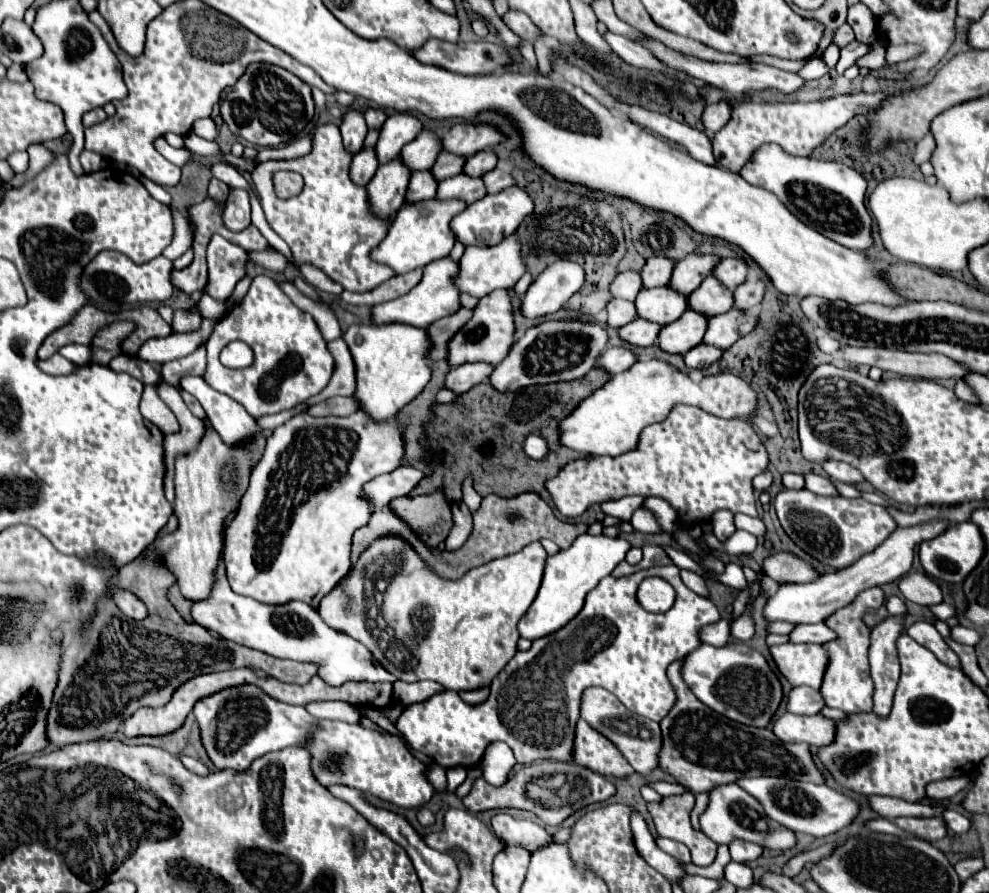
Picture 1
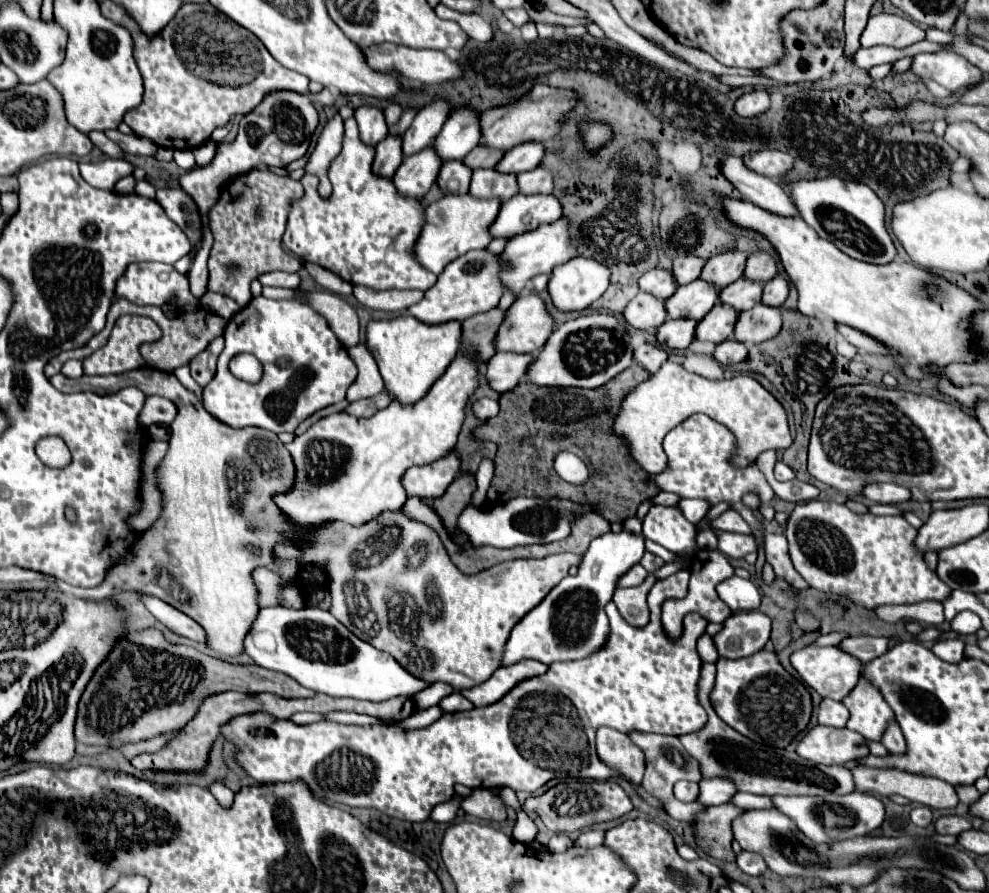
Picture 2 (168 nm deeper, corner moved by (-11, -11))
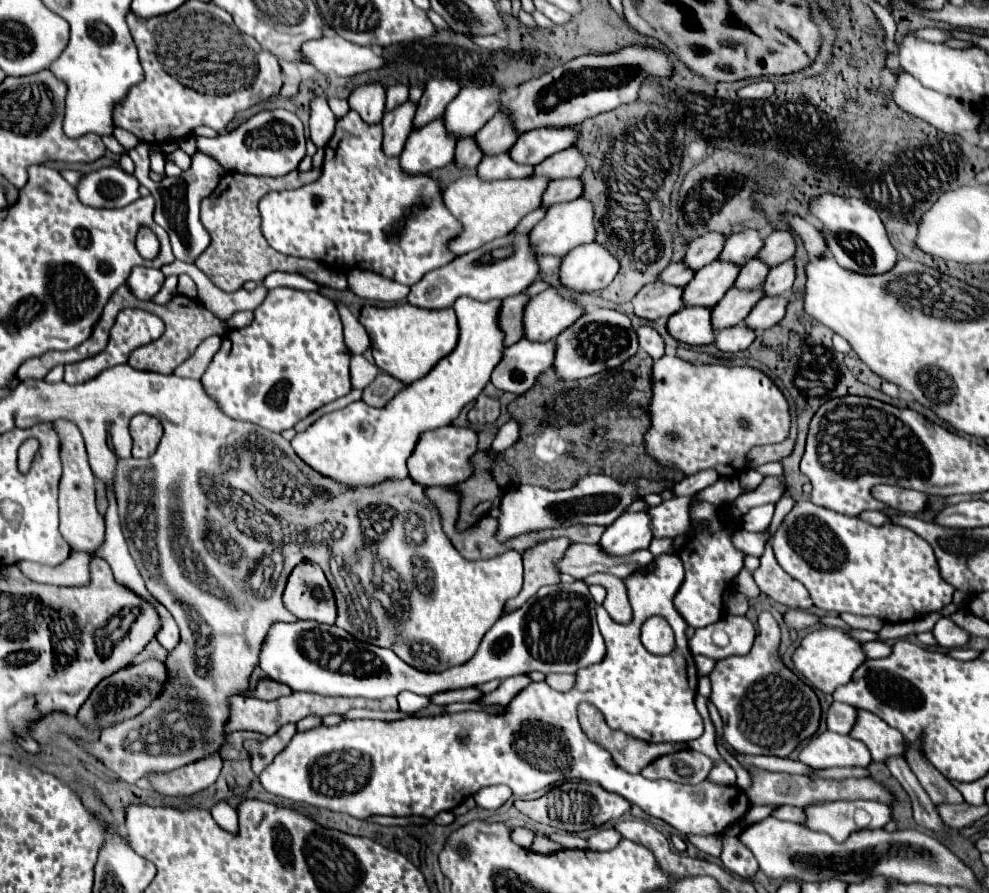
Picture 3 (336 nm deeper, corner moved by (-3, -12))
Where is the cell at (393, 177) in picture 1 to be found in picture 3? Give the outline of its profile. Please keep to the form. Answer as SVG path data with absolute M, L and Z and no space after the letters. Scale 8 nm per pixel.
M444 118L432 120L416 130L406 140L400 154L402 168L412 174L430 174L454 160L456 136L446 130Z

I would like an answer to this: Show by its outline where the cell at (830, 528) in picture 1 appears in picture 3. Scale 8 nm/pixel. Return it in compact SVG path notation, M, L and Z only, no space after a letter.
M798 500L774 532L770 546L778 564L800 580L816 608L876 616L886 622L918 620L952 602L954 588L940 576L926 540L904 526L872 526L832 510Z

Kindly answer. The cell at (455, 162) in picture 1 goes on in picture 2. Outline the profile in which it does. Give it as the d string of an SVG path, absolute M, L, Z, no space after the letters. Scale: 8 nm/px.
M478 145L464 157L464 165L470 169L492 169L502 159L502 155L502 151L492 151L488 147Z

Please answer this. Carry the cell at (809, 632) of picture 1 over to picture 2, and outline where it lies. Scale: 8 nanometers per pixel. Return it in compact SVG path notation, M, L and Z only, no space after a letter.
M846 637L842 643L838 643L842 651L848 651L862 663L870 663L872 659L880 657L888 649L888 639L884 637Z

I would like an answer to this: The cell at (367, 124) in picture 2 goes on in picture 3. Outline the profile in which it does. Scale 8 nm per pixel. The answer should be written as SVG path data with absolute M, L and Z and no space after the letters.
M364 84L358 86L350 98L350 108L356 110L368 124L376 124L384 116L384 106L386 106L386 90L380 84Z

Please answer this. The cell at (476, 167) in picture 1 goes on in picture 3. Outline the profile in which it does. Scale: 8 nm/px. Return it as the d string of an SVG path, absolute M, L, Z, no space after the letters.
M564 126L564 128L536 128L524 132L518 144L512 146L510 156L520 164L540 164L548 156L566 150L576 144L580 138L580 126Z

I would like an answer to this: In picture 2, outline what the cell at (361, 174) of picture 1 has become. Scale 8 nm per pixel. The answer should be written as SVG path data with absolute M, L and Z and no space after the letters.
M386 137L380 145L376 145L376 157L372 163L372 171L378 177L392 177L396 169L402 163L402 151L400 151L400 137Z

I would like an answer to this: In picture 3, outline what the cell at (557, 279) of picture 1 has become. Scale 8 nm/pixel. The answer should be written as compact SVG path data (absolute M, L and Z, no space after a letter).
M598 242L576 246L562 258L560 280L576 292L604 290L620 270L620 262Z

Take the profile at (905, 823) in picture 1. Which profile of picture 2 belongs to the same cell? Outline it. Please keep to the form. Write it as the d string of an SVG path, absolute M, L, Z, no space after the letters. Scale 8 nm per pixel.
M948 815L948 817L940 817L936 823L936 833L938 835L960 835L964 829L970 829L970 821L966 817L958 817L958 815Z

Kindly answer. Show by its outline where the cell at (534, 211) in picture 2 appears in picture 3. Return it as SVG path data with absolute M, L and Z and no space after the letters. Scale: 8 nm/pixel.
M560 178L560 180L552 180L548 184L548 190L544 192L542 198L542 206L550 208L556 202L568 202L578 198L584 192L584 182L580 178Z

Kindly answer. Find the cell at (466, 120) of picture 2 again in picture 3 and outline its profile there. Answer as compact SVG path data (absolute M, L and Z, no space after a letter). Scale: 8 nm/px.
M496 84L464 86L446 108L446 128L456 138L476 134L498 110L500 88L496 88Z

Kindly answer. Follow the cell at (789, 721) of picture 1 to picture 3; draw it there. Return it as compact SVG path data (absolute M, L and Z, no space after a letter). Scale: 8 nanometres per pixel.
M830 730L812 736L802 746L798 760L812 768L868 766L872 762L870 752L862 742Z

